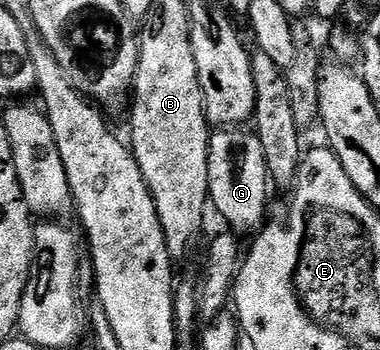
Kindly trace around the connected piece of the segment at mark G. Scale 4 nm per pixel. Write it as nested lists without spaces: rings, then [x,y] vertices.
[[[220,129],[208,140],[208,197],[211,206],[240,237],[259,232],[268,211],[268,166],[258,137],[248,129]]]

